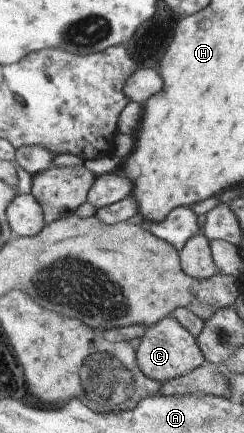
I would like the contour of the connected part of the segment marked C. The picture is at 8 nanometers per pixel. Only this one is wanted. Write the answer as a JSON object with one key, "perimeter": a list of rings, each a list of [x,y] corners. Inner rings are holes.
{"perimeter":[[[170,316],[163,318],[158,323],[146,328],[146,332],[140,337],[140,343],[135,353],[136,367],[147,379],[160,383],[166,382],[186,375],[206,363],[194,338],[174,318]]]}

